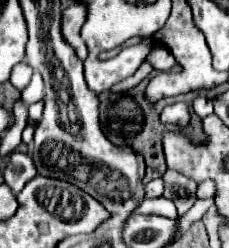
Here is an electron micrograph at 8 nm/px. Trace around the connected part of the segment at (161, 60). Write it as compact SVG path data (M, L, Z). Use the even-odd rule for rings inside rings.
M152 49L146 57L146 61L156 69L156 71L168 71L176 61L168 49Z

